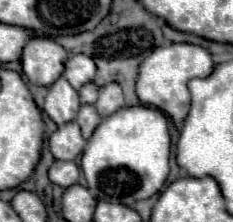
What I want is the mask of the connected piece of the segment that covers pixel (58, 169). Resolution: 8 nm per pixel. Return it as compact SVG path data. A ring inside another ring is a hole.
M56 160L48 170L50 180L56 186L62 186L62 188L68 188L68 186L76 184L78 174L80 174L80 170L78 170L78 166L74 162L60 162L60 160Z

